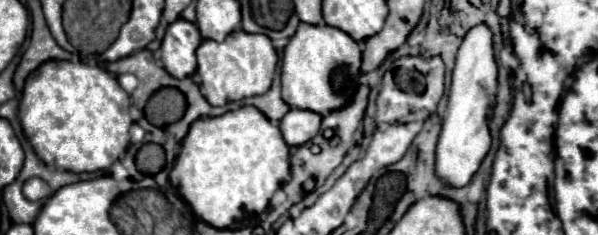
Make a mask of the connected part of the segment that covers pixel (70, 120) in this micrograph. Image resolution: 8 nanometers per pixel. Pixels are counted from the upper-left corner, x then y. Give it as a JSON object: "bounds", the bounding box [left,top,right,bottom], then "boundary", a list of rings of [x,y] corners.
{"bounds":[18,61,130,173],"boundary":[[[48,61],[24,85],[18,117],[38,157],[56,169],[74,173],[102,171],[118,161],[130,141],[130,95],[118,85],[116,75],[98,65]]]}

